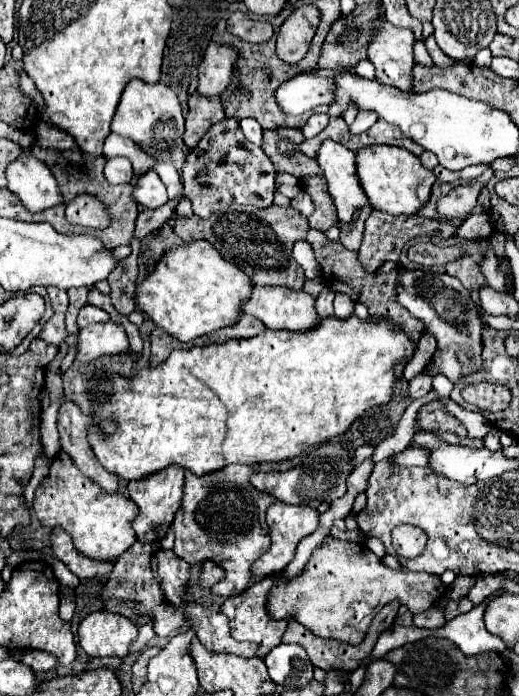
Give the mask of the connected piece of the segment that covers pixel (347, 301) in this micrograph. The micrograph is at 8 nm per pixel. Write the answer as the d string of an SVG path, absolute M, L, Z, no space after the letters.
M341 292L335 294L335 316L337 318L345 318L345 316L351 316L353 312L353 300Z

